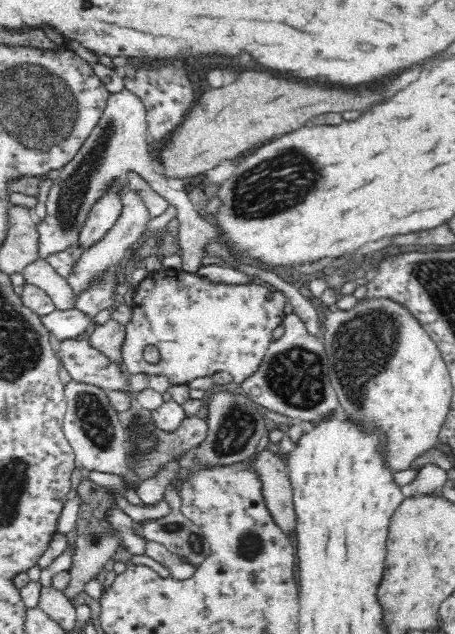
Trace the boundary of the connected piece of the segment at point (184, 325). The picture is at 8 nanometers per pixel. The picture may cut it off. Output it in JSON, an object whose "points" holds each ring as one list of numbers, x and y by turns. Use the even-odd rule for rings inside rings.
{"points":[[170,264,152,275,152,292,150,292,148,299,149,298,154,300,154,302,152,302,154,306,148,306,148,308,146,308,146,306,136,306,136,308,134,308,132,322,130,322,128,326,125,326,125,335,119,350,121,356,120,361,125,366,130,376,135,374,145,374,148,375,148,377,164,375,168,377,172,385,189,384,193,380,196,380,196,378,212,377,212,375,218,372,227,372,230,374,234,379,234,384,242,385,246,383,249,379,252,379,252,376,255,376,259,372,262,361,272,343,272,334,274,334,274,330,283,323,284,317,287,316,284,313,285,297,282,293,276,295,269,286,263,285,259,281,248,284,215,282,204,276,199,276,197,273,182,272,179,267,174,267],[145,346,156,346,156,348,158,348,158,360,156,360,154,364,144,359,142,352]]}

